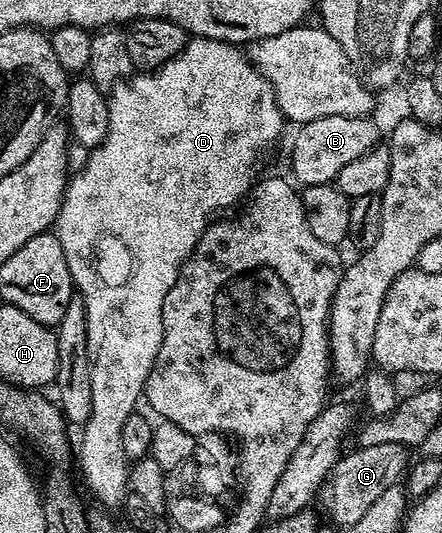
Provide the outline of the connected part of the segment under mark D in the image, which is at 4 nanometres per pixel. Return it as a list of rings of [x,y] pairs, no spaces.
[[[191,38],[186,48],[172,61],[160,65],[155,71],[135,73],[119,82],[109,92],[110,120],[108,121],[108,137],[88,157],[83,171],[75,174],[67,182],[66,196],[62,199],[56,234],[64,249],[64,257],[68,261],[70,276],[77,294],[80,296],[86,320],[88,321],[88,353],[90,354],[90,380],[92,381],[92,413],[81,428],[82,444],[76,447],[76,463],[82,466],[82,475],[91,493],[99,499],[106,509],[121,508],[130,491],[130,465],[132,460],[124,453],[123,430],[124,421],[139,410],[138,399],[143,398],[148,373],[152,373],[152,365],[156,361],[156,353],[160,353],[162,344],[162,314],[164,313],[164,297],[168,297],[168,289],[176,285],[182,272],[186,258],[194,252],[198,238],[206,228],[215,222],[229,207],[237,208],[249,196],[251,187],[259,178],[257,163],[262,154],[273,145],[282,131],[284,116],[278,108],[278,100],[274,98],[274,86],[265,79],[250,62],[249,54],[241,46],[216,41],[215,39]]]

